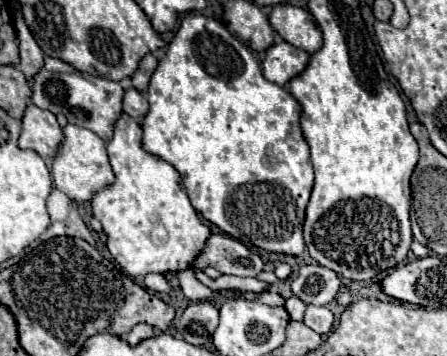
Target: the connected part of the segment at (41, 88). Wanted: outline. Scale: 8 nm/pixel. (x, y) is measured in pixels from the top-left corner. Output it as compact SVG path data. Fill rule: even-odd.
M46 56L44 62L44 68L34 76L32 104L54 114L64 114L70 124L88 128L96 132L104 142L110 142L110 134L114 134L114 122L118 120L118 114L122 114L124 90L120 82L78 72L76 68L58 58Z

